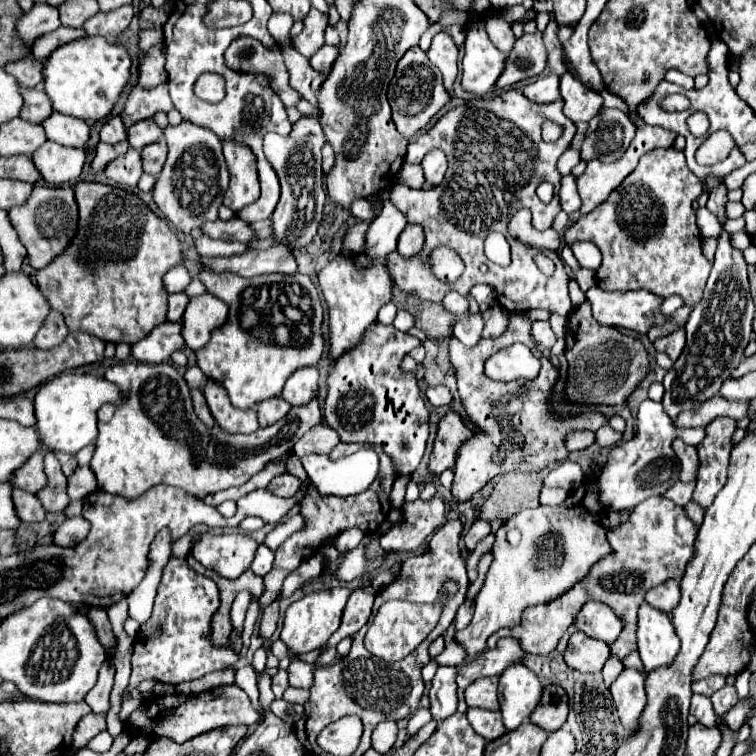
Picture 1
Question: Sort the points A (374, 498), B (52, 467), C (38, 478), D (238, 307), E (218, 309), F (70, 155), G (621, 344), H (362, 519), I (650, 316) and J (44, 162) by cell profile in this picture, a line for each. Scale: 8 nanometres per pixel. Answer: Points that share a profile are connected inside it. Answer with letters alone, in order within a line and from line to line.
A H
B
C
D
E
F J
G
I

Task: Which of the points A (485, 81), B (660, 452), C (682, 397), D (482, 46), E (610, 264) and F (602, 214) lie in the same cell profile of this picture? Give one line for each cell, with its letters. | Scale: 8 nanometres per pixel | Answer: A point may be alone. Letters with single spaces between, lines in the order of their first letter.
A D
B
C
E F

